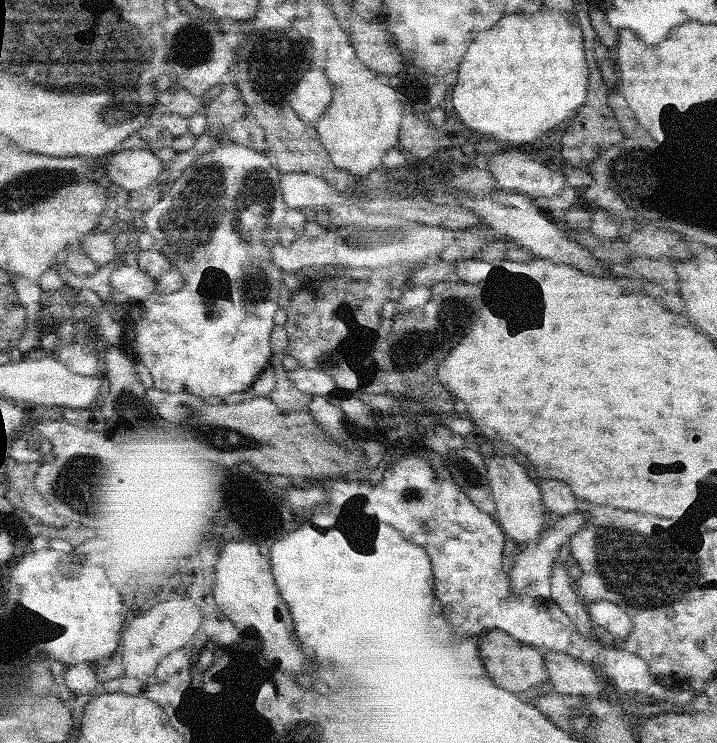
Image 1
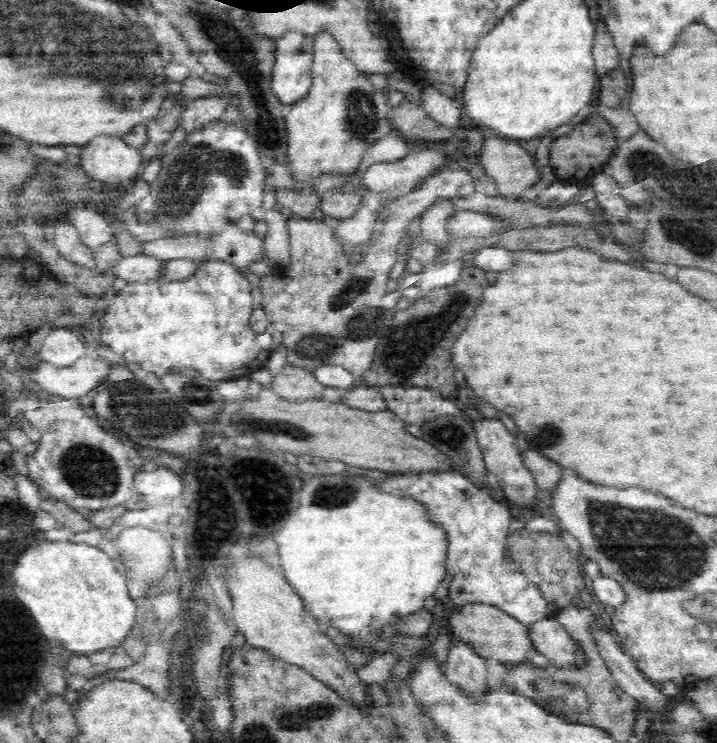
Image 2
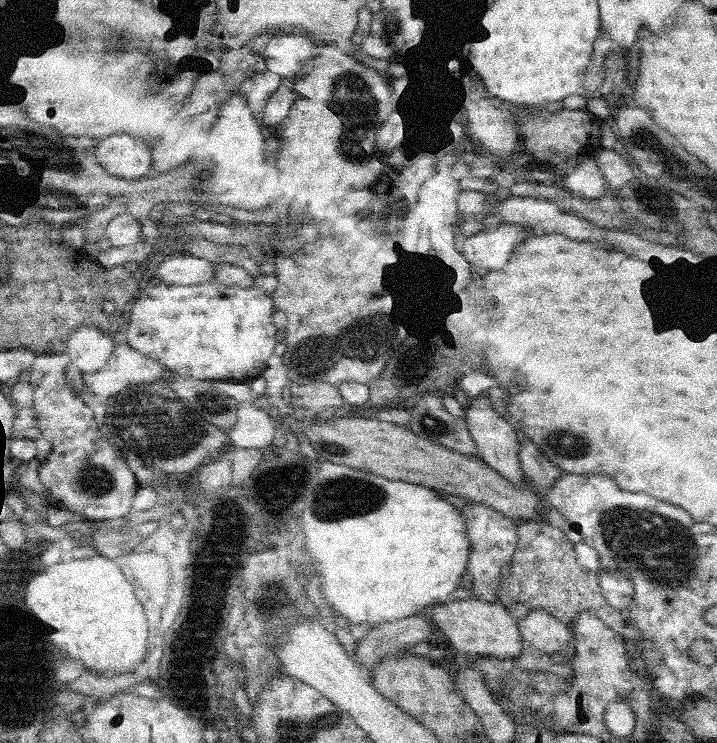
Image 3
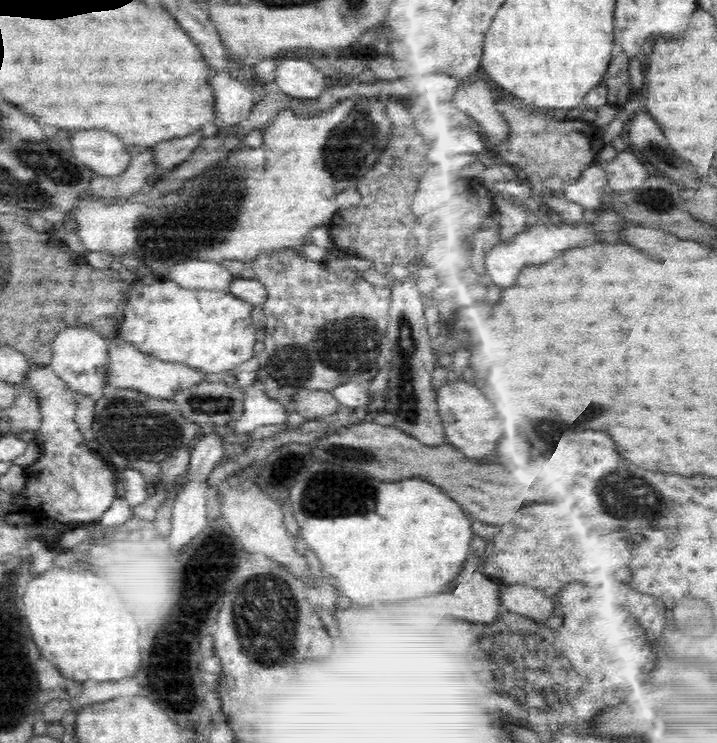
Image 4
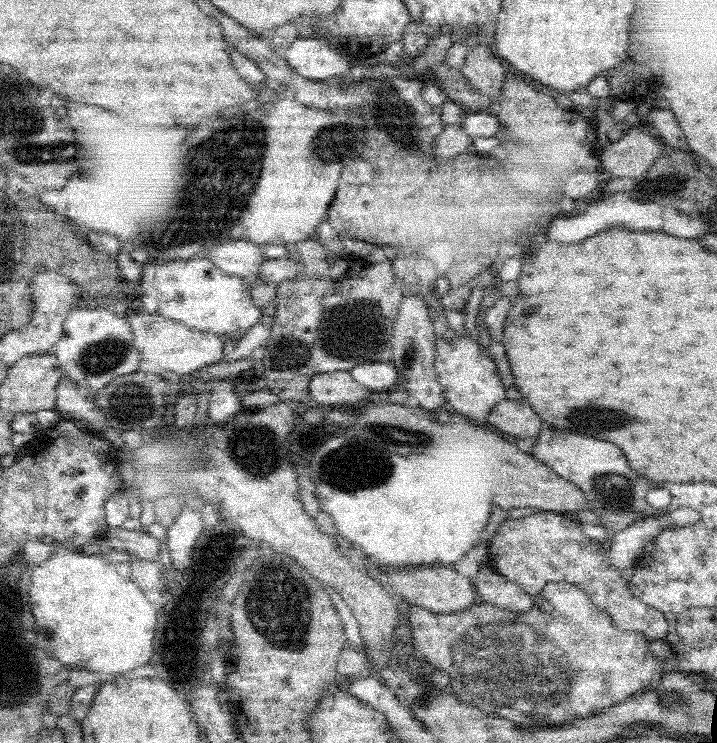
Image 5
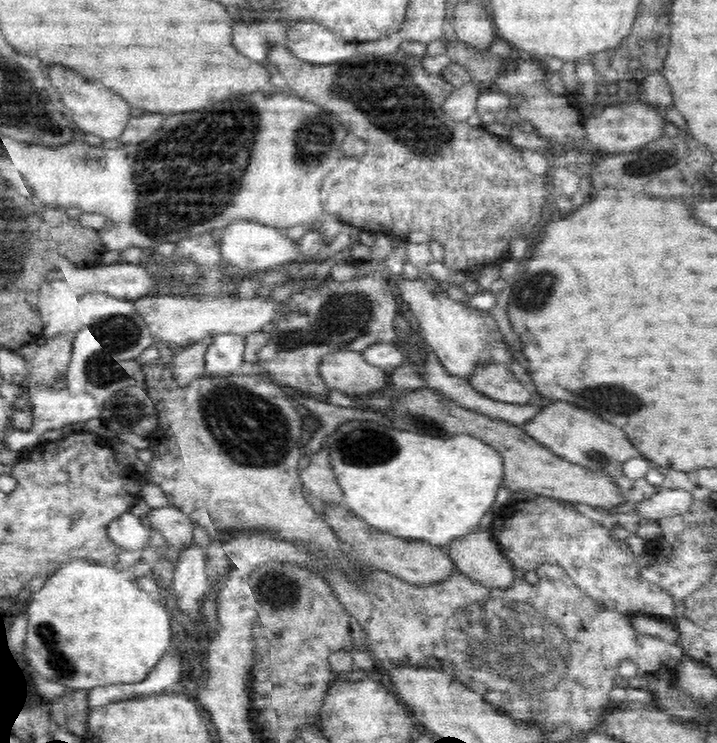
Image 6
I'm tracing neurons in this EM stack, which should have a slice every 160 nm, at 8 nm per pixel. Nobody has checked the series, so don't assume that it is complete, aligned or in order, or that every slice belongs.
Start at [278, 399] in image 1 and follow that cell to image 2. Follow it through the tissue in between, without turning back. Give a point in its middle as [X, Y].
[294, 385]

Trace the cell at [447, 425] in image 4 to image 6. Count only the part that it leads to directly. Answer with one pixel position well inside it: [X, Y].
[462, 337]

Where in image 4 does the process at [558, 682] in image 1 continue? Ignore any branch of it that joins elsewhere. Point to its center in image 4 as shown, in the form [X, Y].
[520, 598]

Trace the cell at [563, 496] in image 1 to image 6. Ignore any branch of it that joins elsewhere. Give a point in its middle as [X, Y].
[498, 382]

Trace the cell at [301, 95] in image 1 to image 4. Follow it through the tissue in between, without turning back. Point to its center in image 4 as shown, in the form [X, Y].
[297, 78]

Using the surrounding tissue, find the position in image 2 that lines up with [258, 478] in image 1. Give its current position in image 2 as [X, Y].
[257, 467]

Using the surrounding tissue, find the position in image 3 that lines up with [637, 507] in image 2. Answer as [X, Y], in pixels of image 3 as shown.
[641, 520]

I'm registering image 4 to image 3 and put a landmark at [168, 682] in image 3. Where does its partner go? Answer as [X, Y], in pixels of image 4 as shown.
[150, 689]

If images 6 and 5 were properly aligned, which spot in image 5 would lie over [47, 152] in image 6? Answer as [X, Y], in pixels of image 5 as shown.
[52, 165]

